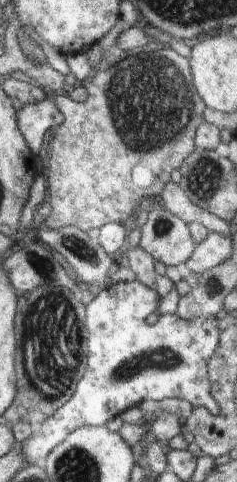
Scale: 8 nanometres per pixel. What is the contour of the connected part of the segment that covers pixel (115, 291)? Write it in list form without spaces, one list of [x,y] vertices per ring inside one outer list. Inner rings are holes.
[[[138,280],[132,282],[116,282],[111,284],[103,291],[100,291],[88,305],[86,305],[86,349],[88,349],[88,361],[86,362],[86,371],[82,374],[82,379],[76,383],[76,391],[74,391],[74,395],[70,396],[70,399],[62,405],[62,407],[58,407],[56,411],[54,411],[54,415],[52,417],[48,417],[42,425],[33,428],[33,432],[30,437],[24,440],[24,443],[20,445],[22,447],[22,459],[28,463],[28,466],[36,463],[41,463],[44,458],[49,454],[49,451],[52,451],[54,447],[56,447],[59,443],[62,443],[72,431],[76,431],[79,427],[82,426],[100,426],[105,425],[110,419],[114,419],[118,417],[121,413],[124,413],[126,409],[130,409],[130,407],[134,407],[134,405],[138,406],[140,401],[144,401],[144,399],[150,400],[163,400],[163,399],[171,399],[171,398],[179,398],[185,400],[187,403],[190,403],[194,406],[205,406],[211,405],[211,396],[210,396],[210,383],[208,382],[207,377],[207,362],[212,358],[214,351],[219,343],[219,333],[221,328],[218,326],[218,319],[216,317],[209,319],[196,319],[193,321],[187,321],[177,317],[176,314],[168,314],[162,315],[154,323],[154,325],[149,325],[146,322],[146,317],[150,315],[150,313],[157,311],[157,307],[159,305],[159,296],[154,288],[146,287],[146,285],[142,285]]]

